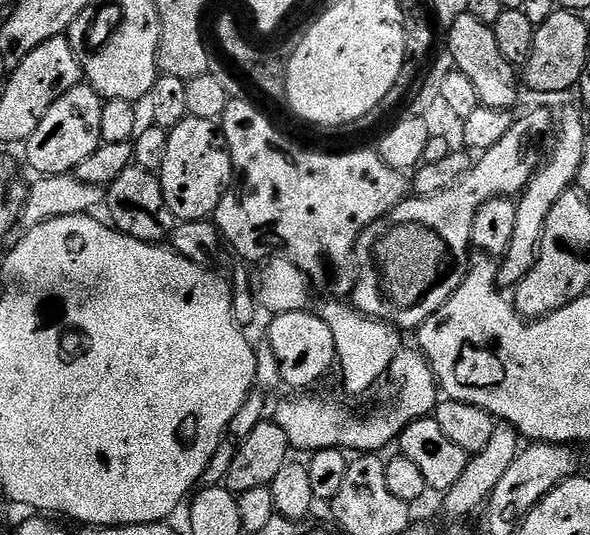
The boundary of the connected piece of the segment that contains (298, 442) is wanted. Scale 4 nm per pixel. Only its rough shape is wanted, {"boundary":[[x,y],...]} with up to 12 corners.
{"boundary":[[419,348],[387,376],[396,398],[365,417],[292,395],[274,420],[293,450],[379,454],[438,404]]}

